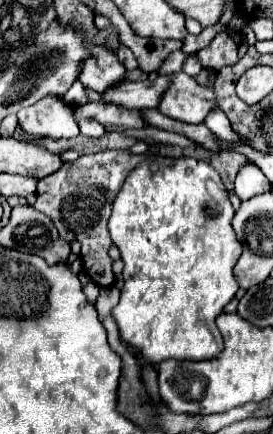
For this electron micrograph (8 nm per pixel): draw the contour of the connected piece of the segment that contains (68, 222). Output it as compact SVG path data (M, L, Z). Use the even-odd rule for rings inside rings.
M106 149L92 155L80 155L76 161L66 161L60 171L38 181L38 199L34 207L52 219L64 241L70 243L72 239L78 239L82 243L80 257L84 271L98 287L110 287L114 283L112 259L108 255L108 249L112 247L108 233L112 203L124 179L142 161L146 161L146 155L132 155L126 149Z

